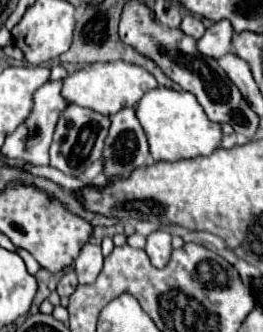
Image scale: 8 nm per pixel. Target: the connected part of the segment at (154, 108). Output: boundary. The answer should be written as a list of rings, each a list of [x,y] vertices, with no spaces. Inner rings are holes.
[[[158,86],[156,90],[150,90],[140,98],[140,102],[136,104],[136,118],[144,128],[154,162],[178,162],[196,156],[208,156],[220,146],[222,140],[220,124],[210,122],[204,110],[200,110],[194,94],[188,92],[176,92]]]

